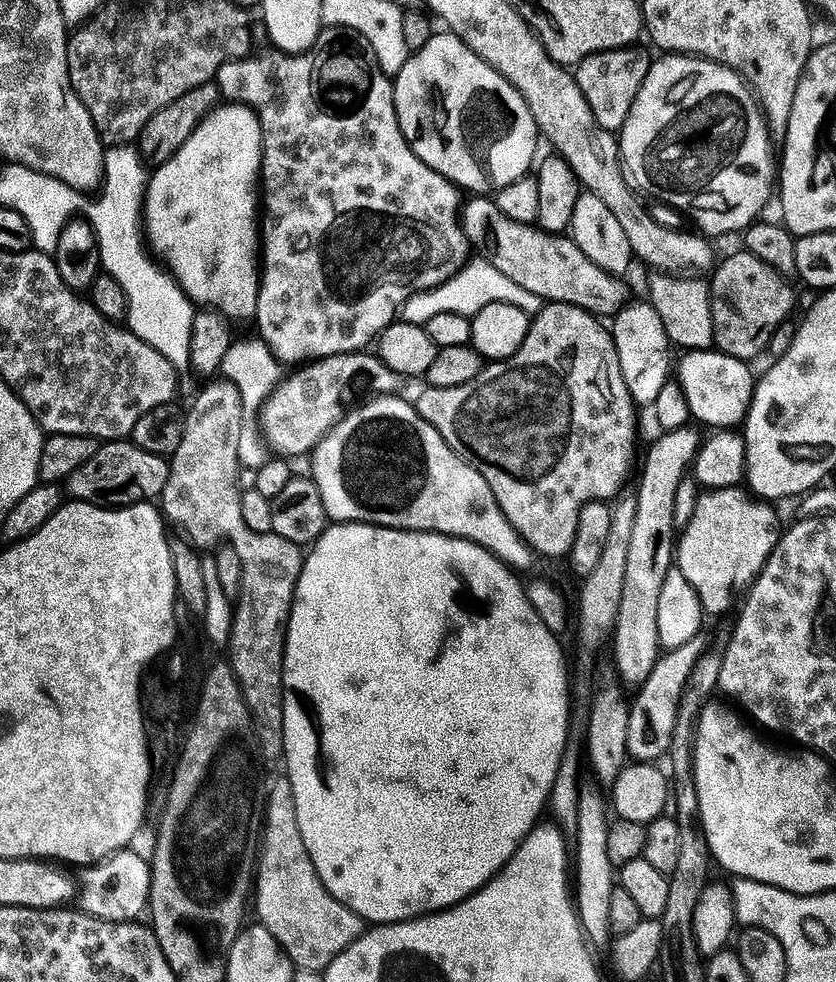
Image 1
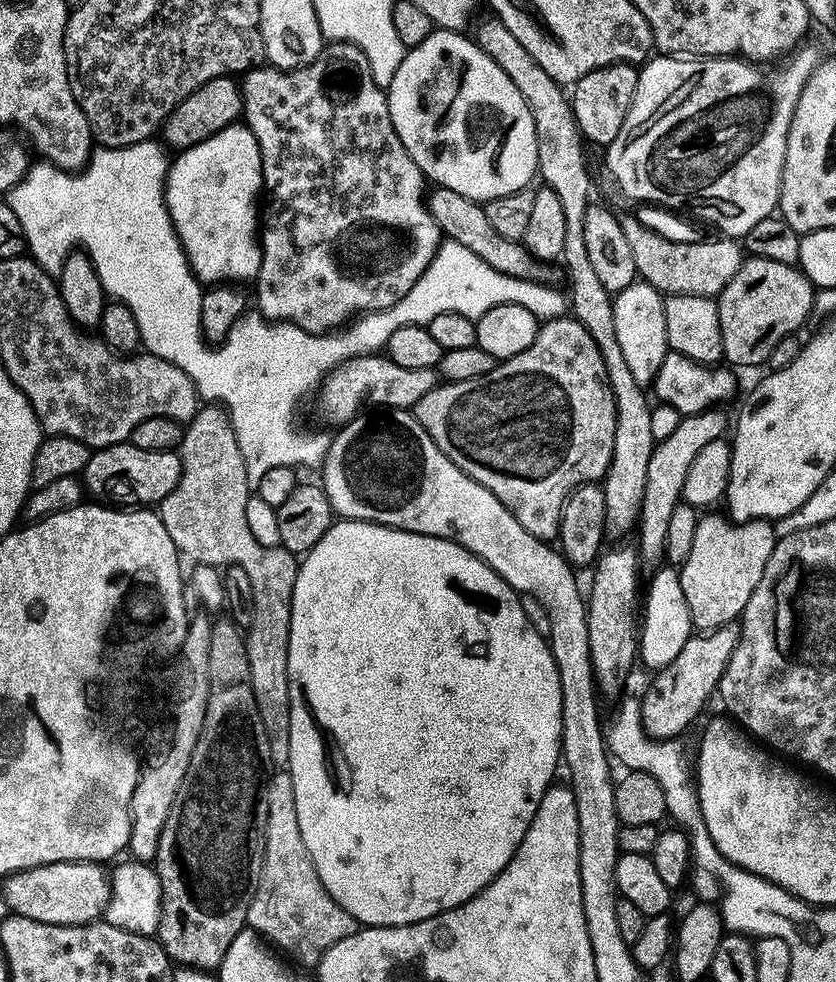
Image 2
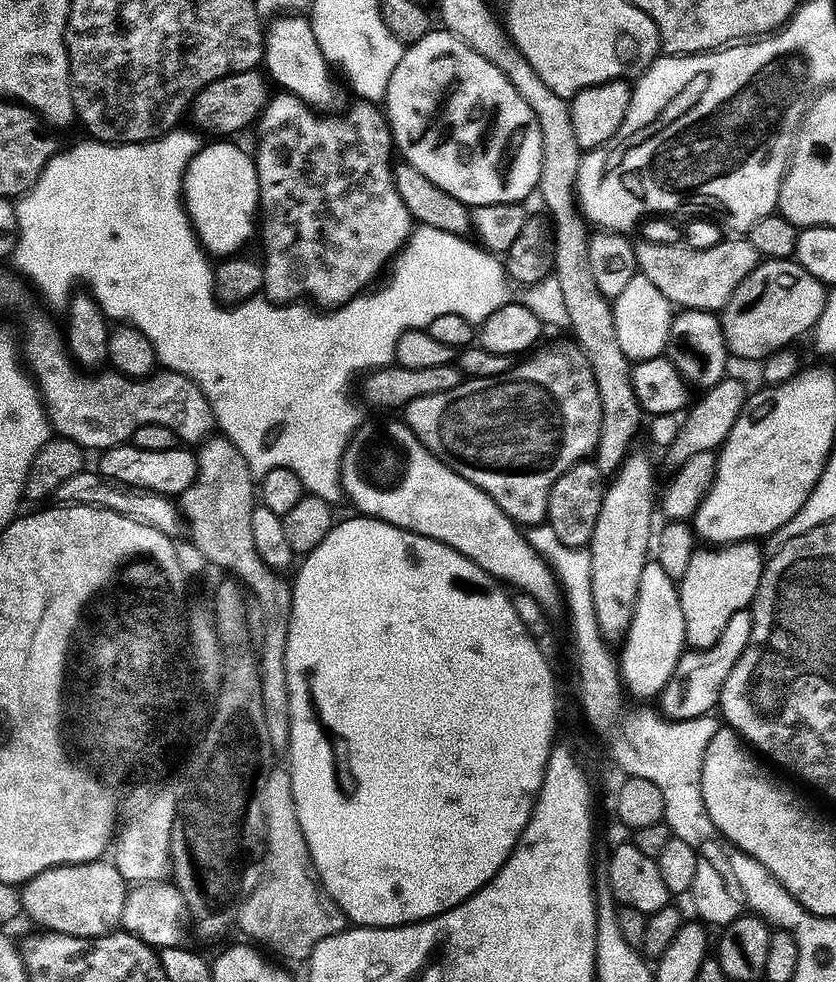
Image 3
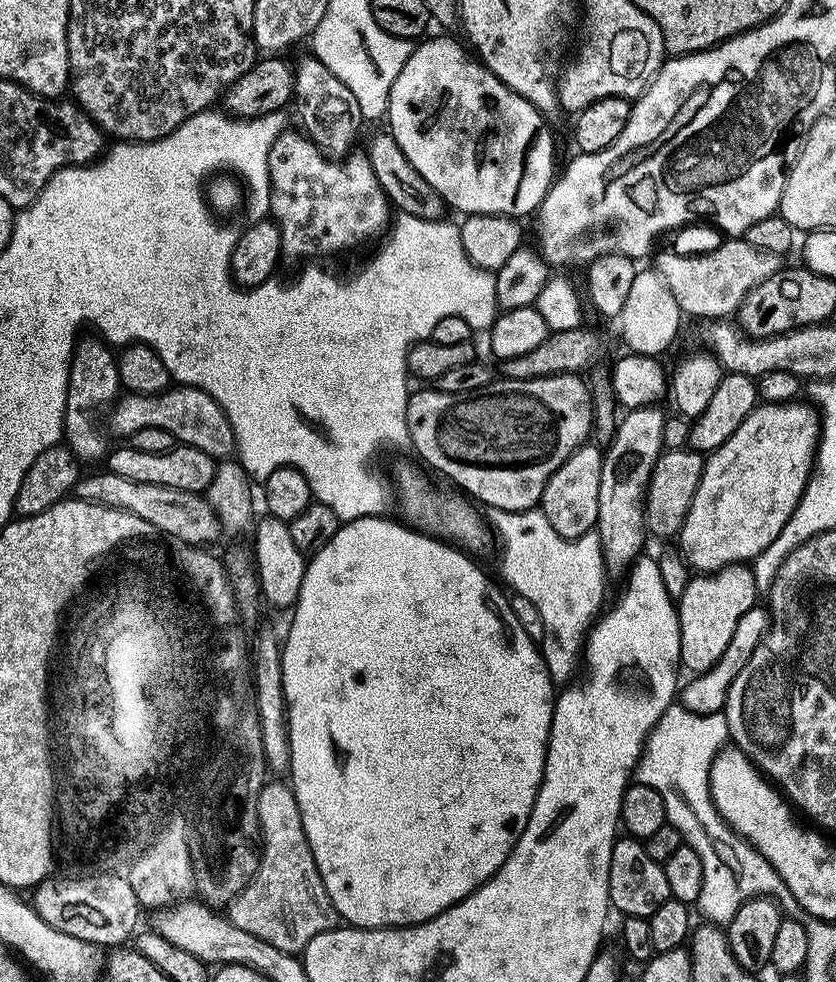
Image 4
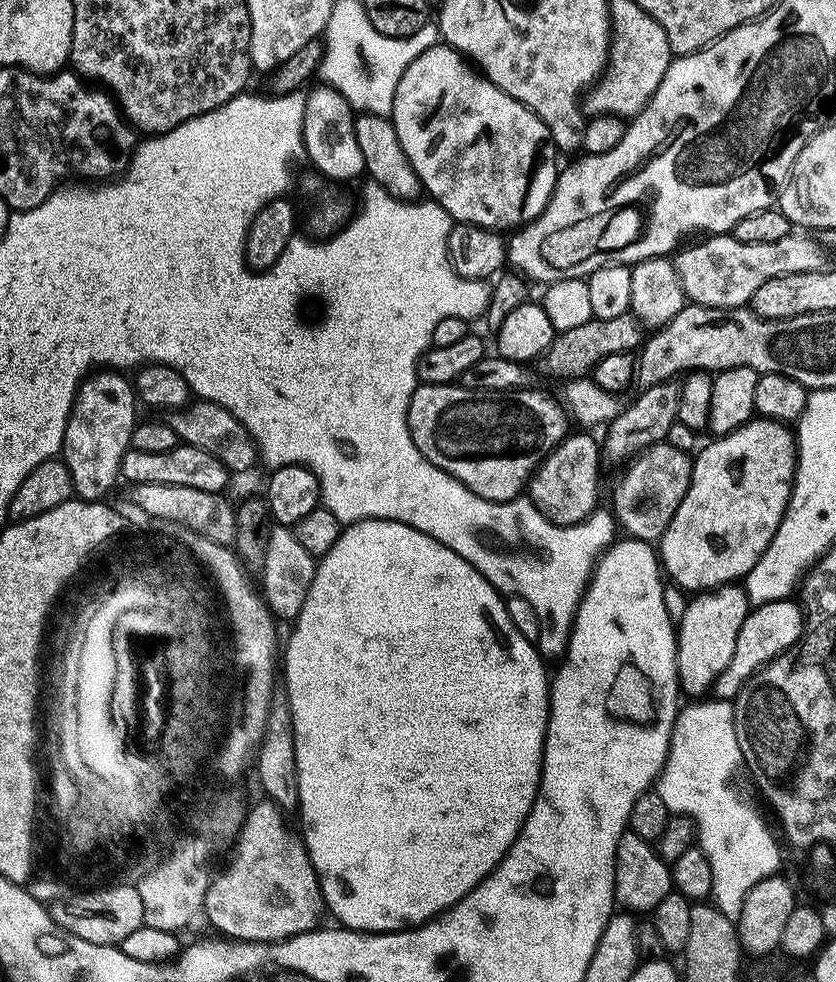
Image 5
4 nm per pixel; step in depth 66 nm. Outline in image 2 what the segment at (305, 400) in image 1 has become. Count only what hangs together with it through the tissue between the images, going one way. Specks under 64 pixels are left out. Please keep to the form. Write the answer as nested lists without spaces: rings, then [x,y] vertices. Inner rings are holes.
[[[380,354],[350,359],[338,367],[321,385],[320,395],[324,412],[330,416],[336,426],[343,426],[361,413],[362,404],[372,399],[378,408],[391,411],[415,409],[416,404],[426,398],[435,388],[440,387],[442,377],[437,369],[405,370],[387,356]]]

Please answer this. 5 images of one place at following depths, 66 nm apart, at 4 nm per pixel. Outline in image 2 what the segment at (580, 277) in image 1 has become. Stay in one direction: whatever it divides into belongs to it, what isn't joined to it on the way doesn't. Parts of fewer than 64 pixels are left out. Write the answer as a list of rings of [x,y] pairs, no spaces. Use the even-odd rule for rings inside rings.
[[[442,187],[435,189],[436,193],[427,197],[428,212],[434,218],[434,222],[440,228],[441,233],[451,243],[461,244],[471,253],[477,254],[488,266],[519,280],[534,280],[537,282],[545,279],[541,265],[534,260],[526,247],[516,243],[510,238],[502,238],[490,226],[490,218],[486,218],[483,207],[477,201],[462,198],[462,194],[454,194],[454,190],[446,190]]]

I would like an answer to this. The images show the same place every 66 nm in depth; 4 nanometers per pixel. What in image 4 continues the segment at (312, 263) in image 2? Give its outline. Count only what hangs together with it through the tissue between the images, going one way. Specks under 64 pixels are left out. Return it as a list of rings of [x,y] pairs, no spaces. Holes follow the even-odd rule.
[[[286,130],[274,142],[274,150],[270,150],[270,216],[280,228],[287,259],[312,262],[315,256],[340,256],[371,240],[379,241],[389,231],[394,209],[367,155],[356,155],[349,155],[343,162],[329,159],[300,130]]]

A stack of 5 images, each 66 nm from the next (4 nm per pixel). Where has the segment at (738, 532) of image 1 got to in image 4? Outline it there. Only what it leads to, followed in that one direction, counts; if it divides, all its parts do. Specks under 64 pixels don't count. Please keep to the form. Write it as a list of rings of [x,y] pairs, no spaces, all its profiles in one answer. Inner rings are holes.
[[[732,564],[720,572],[700,574],[692,578],[686,586],[685,596],[678,602],[680,613],[680,662],[689,673],[699,674],[709,672],[730,650],[730,642],[734,642],[734,633],[738,630],[738,622],[750,614],[750,610],[757,607],[758,589],[756,587],[756,573],[751,567],[743,564]]]

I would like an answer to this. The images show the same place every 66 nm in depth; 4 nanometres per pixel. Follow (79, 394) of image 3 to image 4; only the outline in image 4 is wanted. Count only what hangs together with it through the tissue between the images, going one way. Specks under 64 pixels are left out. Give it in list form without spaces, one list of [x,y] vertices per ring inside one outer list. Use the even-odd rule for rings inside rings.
[[[173,386],[167,392],[157,396],[125,395],[111,409],[112,428],[118,435],[131,438],[138,430],[153,428],[166,430],[166,434],[174,434],[177,445],[194,450],[202,450],[202,454],[210,454],[217,462],[228,462],[237,455],[236,428],[230,422],[228,415],[218,406],[210,394],[197,388]]]

